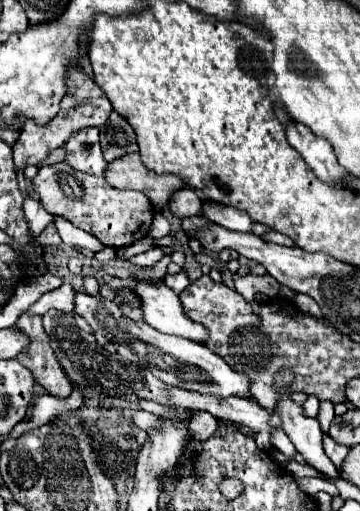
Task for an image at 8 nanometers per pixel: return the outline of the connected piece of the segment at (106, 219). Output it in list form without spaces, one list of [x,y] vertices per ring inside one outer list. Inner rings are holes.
[[[67,163],[41,167],[33,179],[33,189],[39,195],[41,205],[51,215],[65,217],[75,227],[95,235],[103,245],[113,249],[131,245],[135,237],[137,241],[147,237],[149,225],[153,221],[153,205],[145,193],[113,189],[103,177],[75,171]]]

